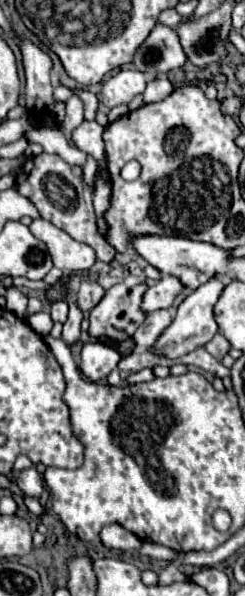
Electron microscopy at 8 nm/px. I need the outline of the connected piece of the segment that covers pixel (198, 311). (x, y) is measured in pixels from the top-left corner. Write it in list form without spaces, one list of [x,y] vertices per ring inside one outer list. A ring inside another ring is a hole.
[[[208,279],[204,285],[200,285],[194,293],[190,293],[180,305],[178,305],[178,313],[172,321],[172,325],[158,337],[156,345],[154,345],[154,353],[156,355],[166,355],[170,359],[176,359],[176,357],[182,357],[198,347],[204,347],[216,333],[218,333],[218,325],[214,321],[214,313],[212,313],[212,307],[216,305],[220,293],[224,291],[226,283],[222,279]]]

